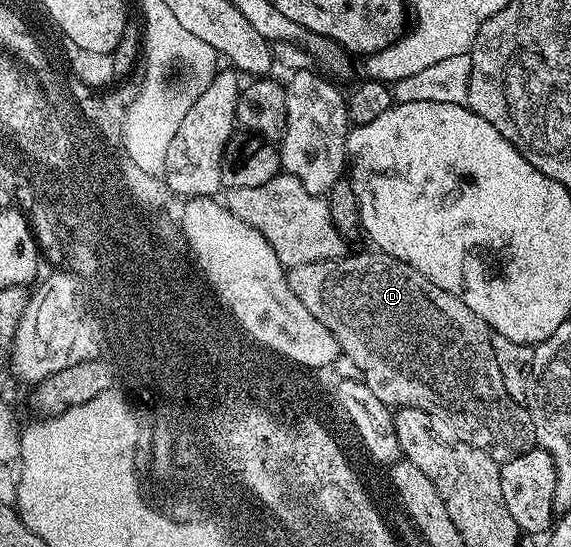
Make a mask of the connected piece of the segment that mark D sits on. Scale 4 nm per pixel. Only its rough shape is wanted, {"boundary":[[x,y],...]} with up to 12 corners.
{"boundary":[[388,252],[287,272],[358,379],[489,458],[536,447],[491,327]]}

